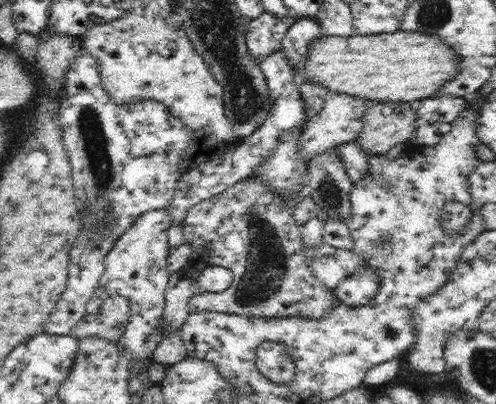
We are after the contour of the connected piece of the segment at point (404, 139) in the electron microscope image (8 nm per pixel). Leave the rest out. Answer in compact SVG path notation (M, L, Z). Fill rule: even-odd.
M380 102L367 109L363 114L363 128L357 138L366 156L371 154L387 155L387 152L401 143L409 143L418 127L417 111L408 102Z

